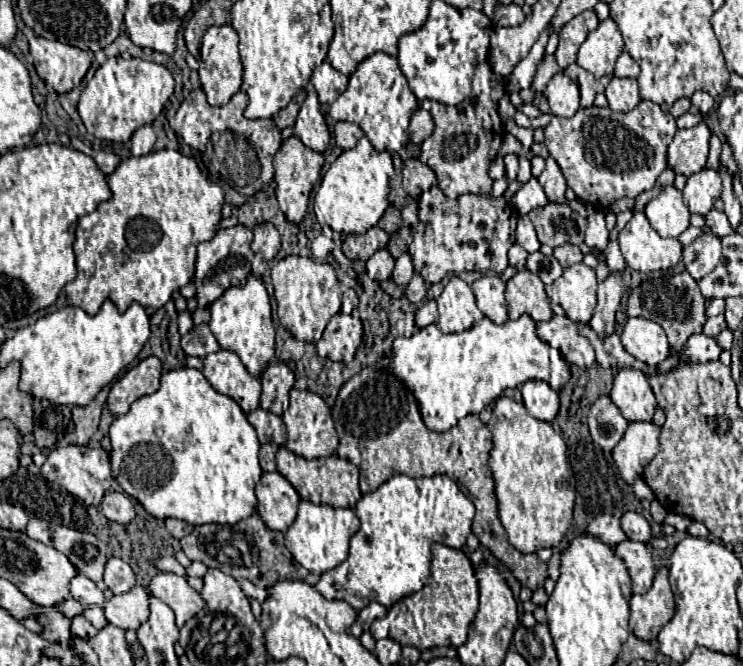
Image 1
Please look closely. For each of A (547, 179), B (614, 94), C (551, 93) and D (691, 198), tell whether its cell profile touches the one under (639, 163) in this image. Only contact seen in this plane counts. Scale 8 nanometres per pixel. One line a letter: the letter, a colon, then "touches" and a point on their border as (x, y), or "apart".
A: touches (559, 169)
B: touches (622, 111)
C: touches (568, 117)
D: apart

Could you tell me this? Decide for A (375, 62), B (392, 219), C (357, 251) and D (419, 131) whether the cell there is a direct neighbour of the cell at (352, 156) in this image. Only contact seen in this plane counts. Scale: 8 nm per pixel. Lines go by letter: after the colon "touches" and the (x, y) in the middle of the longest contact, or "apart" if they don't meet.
A: touches (375, 147)
B: touches (383, 214)
C: touches (356, 233)
D: apart

